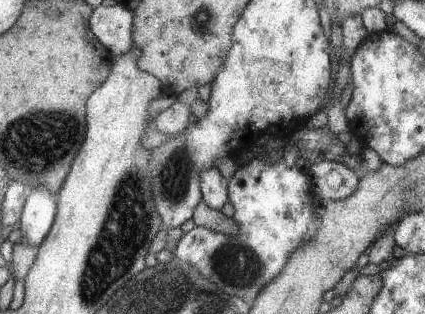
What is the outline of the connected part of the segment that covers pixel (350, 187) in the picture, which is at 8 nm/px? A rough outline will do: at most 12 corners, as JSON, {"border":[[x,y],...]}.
{"border":[[326,159],[312,162],[319,200],[340,201],[359,182],[354,169]]}

